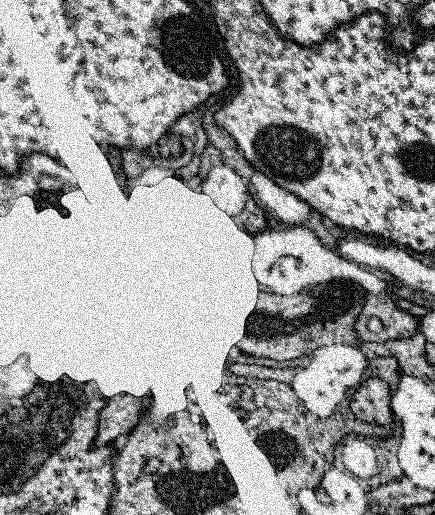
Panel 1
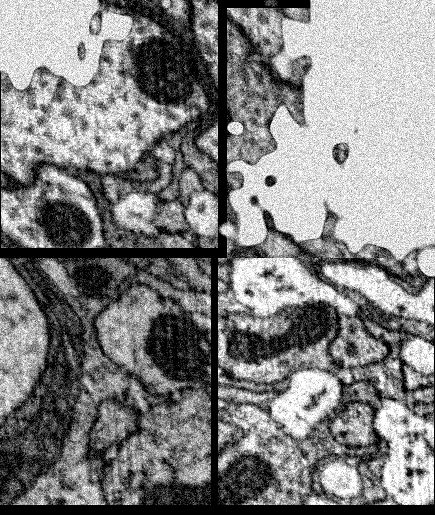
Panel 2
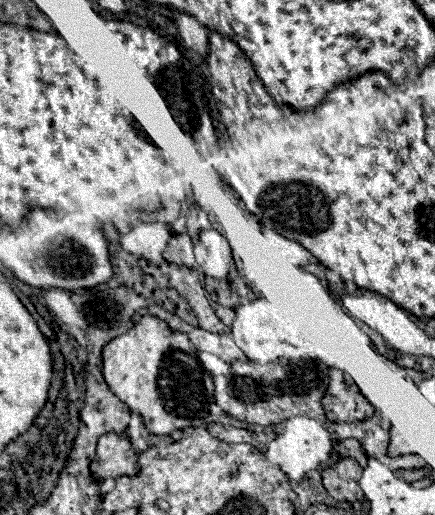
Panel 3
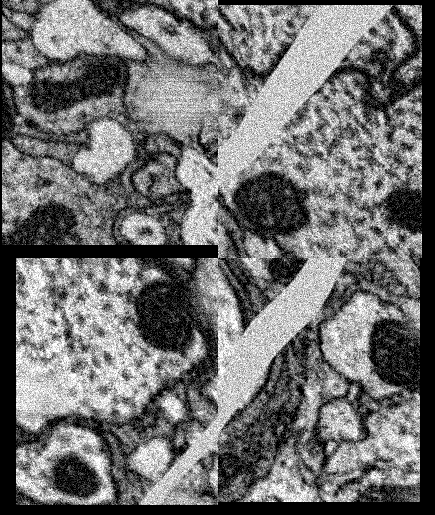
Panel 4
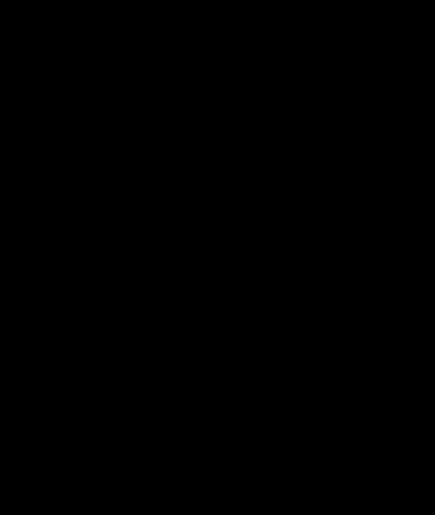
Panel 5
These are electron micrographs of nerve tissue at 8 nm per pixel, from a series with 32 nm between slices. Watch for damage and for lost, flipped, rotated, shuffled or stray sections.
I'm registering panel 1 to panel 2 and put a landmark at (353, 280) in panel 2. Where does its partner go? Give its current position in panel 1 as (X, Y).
(375, 257)

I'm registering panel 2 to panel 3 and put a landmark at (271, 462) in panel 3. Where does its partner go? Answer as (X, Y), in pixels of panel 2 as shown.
(274, 421)

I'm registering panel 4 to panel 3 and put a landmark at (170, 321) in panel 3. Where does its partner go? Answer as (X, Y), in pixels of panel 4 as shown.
(380, 294)

